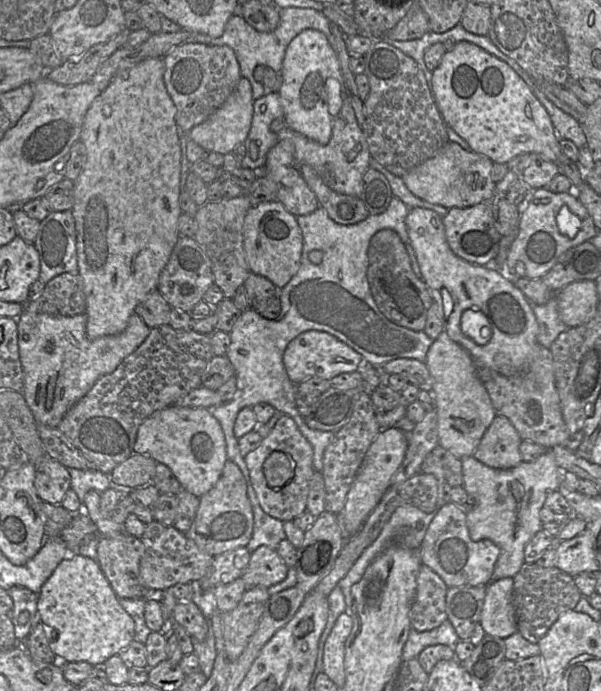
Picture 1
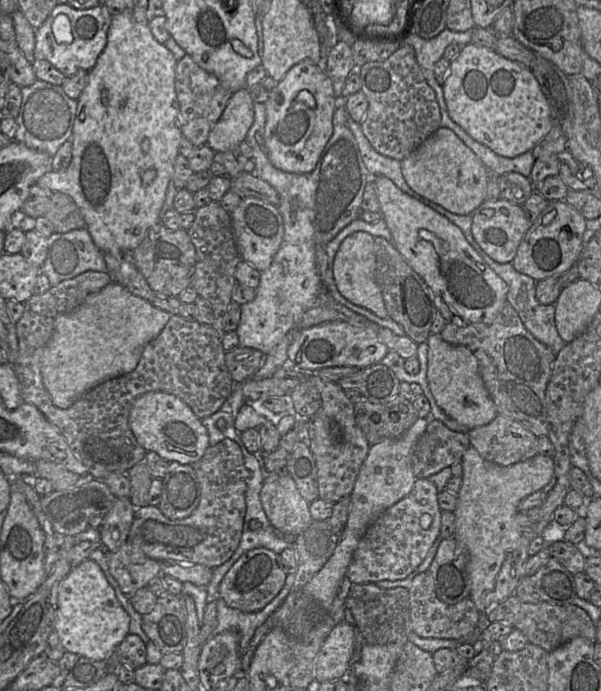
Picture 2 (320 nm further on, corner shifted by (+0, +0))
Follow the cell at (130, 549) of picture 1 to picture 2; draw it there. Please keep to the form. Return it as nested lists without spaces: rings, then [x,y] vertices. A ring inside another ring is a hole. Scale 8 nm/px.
[[[116,498],[110,511],[103,516],[98,529],[101,547],[107,552],[116,551],[128,540],[135,510],[130,498]]]

